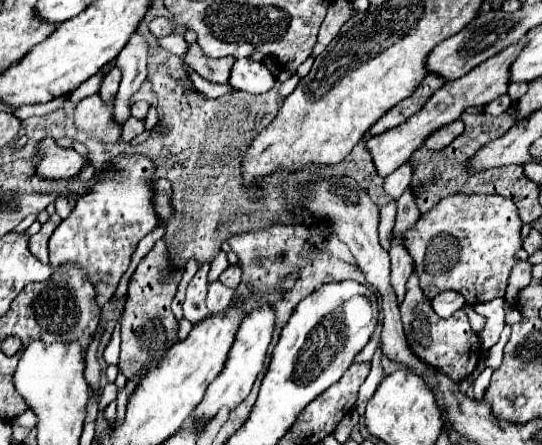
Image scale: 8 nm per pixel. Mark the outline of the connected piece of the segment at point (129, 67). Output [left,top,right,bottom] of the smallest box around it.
[114,31,146,121]

